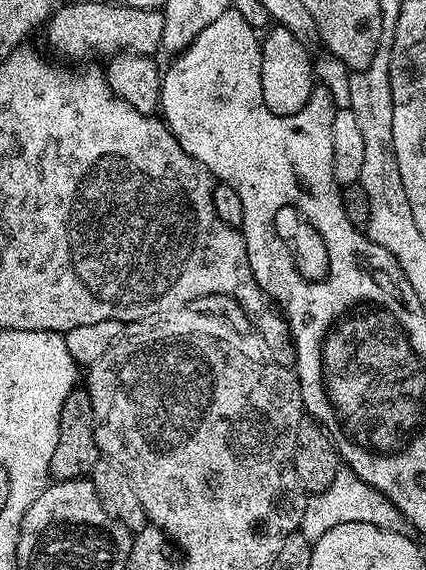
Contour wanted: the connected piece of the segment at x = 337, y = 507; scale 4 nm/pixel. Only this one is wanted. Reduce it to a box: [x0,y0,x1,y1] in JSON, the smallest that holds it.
[299,469,406,544]

